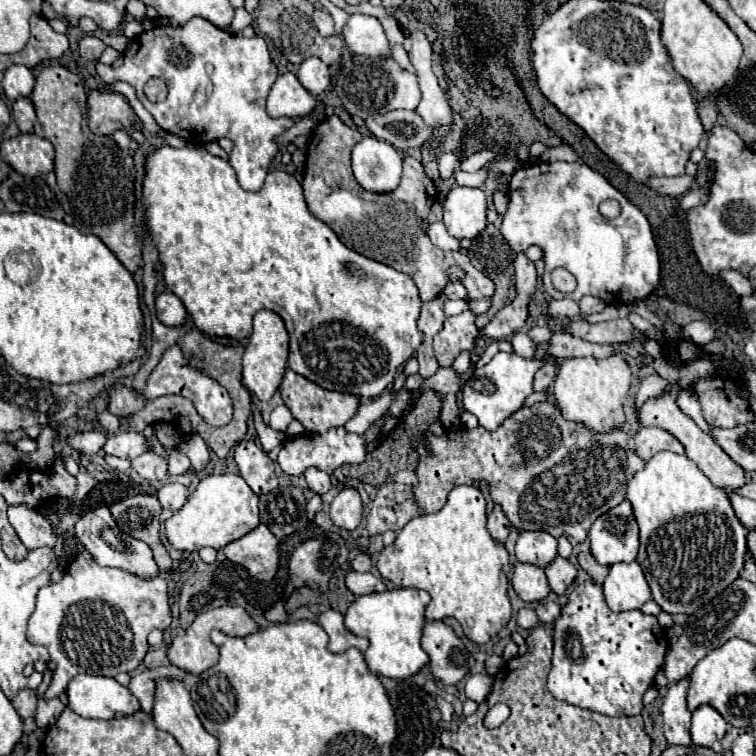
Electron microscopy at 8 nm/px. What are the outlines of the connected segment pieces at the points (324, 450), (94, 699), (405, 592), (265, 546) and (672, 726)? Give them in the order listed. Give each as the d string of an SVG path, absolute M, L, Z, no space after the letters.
M333 428L325 434L305 434L305 436L285 440L277 460L285 474L299 476L309 466L317 466L317 468L329 470L329 474L333 474L333 470L343 464L361 464L365 460L365 456L367 456L367 450L363 446L363 436L349 434L345 428Z
M77 674L67 686L67 698L67 706L83 718L123 718L141 710L127 686L93 674Z
M397 588L381 594L359 596L345 614L345 626L355 636L365 636L369 648L365 652L365 662L373 674L387 676L393 680L403 680L417 674L429 664L427 652L421 648L425 608L429 604L429 594L415 588Z
M265 524L257 526L249 534L229 542L223 552L233 564L245 566L253 578L271 580L279 564L277 538L269 532Z
M689 676L681 678L673 686L669 686L663 698L663 718L665 718L665 740L669 746L689 746L691 744L691 712L687 708L687 690Z

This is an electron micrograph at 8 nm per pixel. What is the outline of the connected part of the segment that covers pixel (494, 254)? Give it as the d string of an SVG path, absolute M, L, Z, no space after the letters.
M499 220L495 224L487 224L487 228L471 242L469 258L477 270L487 274L495 282L495 294L489 312L477 316L477 326L483 328L497 310L501 310L507 302L515 300L515 252L501 236Z

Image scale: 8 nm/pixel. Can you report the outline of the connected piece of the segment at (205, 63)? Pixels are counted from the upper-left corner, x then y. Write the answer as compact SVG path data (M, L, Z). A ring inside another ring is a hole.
M195 16L185 26L173 28L173 26L155 26L151 32L143 32L137 38L133 38L131 46L125 52L125 62L119 68L105 66L97 62L97 74L103 82L127 82L137 90L137 98L143 102L143 106L151 112L155 122L169 134L175 134L183 138L185 142L215 142L219 138L229 138L233 142L233 162L231 168L237 174L237 182L243 190L259 192L263 188L265 176L269 172L271 160L279 152L277 138L293 126L291 118L269 118L265 112L265 100L269 94L269 88L279 76L279 70L273 62L271 68L271 56L267 50L267 44L261 36L243 38L237 34L229 34L227 30L221 30L213 26L209 20ZM149 78L161 78L167 84L167 98L163 104L153 104L143 94L143 86Z

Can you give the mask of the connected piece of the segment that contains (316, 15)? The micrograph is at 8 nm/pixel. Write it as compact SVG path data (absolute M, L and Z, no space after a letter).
M315 10L313 12L313 22L315 22L321 36L333 36L335 34L333 18L331 18L331 14L327 10Z

